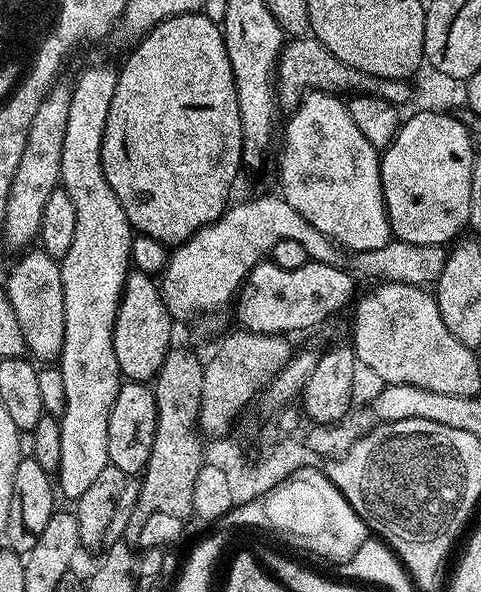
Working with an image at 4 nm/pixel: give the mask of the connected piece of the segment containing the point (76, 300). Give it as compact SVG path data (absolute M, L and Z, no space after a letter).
M87 67L79 75L79 84L71 87L71 104L69 105L69 121L65 125L65 137L63 138L63 148L61 149L61 169L59 178L62 190L66 191L69 201L73 201L73 213L75 214L75 224L73 225L73 245L61 257L59 272L61 273L61 289L63 290L63 301L65 303L65 333L63 337L63 348L57 360L59 366L59 383L63 386L63 415L58 416L59 428L61 429L61 461L57 472L57 483L67 495L78 497L85 493L85 489L93 483L100 473L109 466L107 458L107 414L111 411L111 403L115 400L115 392L119 390L121 376L119 366L113 349L113 339L111 333L115 324L115 313L119 308L119 298L123 296L123 283L127 280L128 271L131 266L131 237L133 228L131 222L125 217L125 209L121 209L121 201L109 189L109 181L105 181L105 173L101 165L101 141L103 140L103 129L105 127L105 117L109 115L109 101L113 101L113 89L117 85L119 76L116 68L111 67Z

